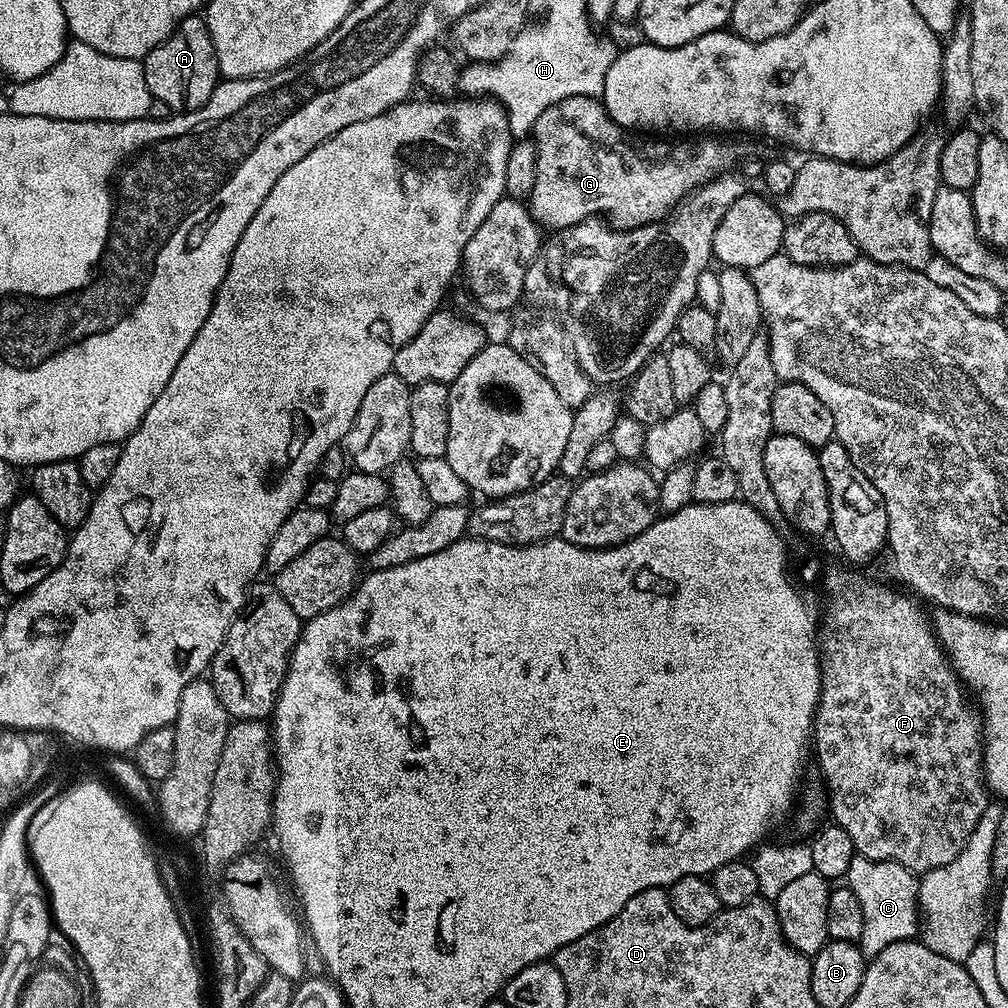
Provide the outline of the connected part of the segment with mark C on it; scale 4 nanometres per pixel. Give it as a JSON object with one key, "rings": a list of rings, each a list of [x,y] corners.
{"rings":[[[857,854],[851,860],[846,884],[858,898],[863,912],[862,938],[859,946],[865,957],[873,958],[884,948],[908,940],[919,931],[919,877],[900,863],[868,859]]]}

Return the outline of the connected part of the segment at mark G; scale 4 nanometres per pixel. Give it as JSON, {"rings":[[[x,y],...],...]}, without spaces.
{"rings":[[[571,96],[546,109],[530,133],[536,141],[538,178],[534,178],[534,190],[526,203],[537,224],[548,230],[573,227],[597,214],[606,214],[613,229],[655,224],[699,186],[735,169],[732,167],[744,152],[742,145],[727,144],[724,140],[700,140],[697,144],[676,144],[671,148],[660,140],[643,140],[636,135],[640,134],[612,121],[603,103],[591,96]]]}

